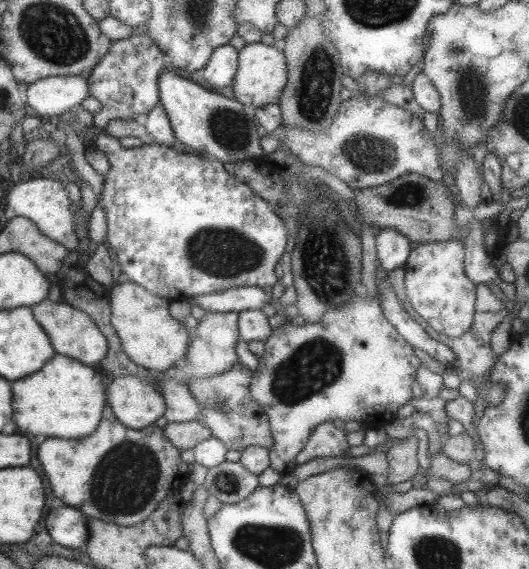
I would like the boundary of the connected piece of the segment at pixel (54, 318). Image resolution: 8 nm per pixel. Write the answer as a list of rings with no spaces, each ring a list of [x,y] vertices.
[[[48,298],[29,307],[37,324],[41,326],[43,332],[49,337],[49,342],[57,354],[73,358],[80,363],[92,366],[105,358],[107,352],[107,341],[103,333],[97,329],[97,325],[91,321],[91,317],[82,310],[73,308],[63,300],[53,302]]]

